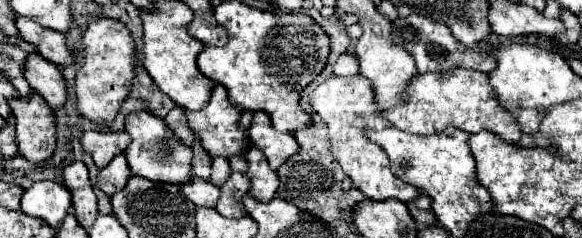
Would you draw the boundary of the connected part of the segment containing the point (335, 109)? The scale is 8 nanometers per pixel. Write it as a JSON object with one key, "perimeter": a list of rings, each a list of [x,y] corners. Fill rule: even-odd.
{"perimeter":[[[363,75],[331,77],[313,91],[309,103],[313,105],[317,115],[329,127],[333,157],[341,163],[343,171],[351,177],[353,185],[361,193],[365,193],[373,201],[385,201],[389,197],[395,197],[399,201],[409,203],[411,199],[419,197],[419,189],[415,189],[409,183],[403,183],[399,177],[395,177],[391,173],[387,153],[379,145],[375,145],[367,139],[369,129],[379,131],[379,129],[385,129],[391,125],[387,119],[381,117],[379,107],[375,107],[373,87],[371,87],[371,81],[367,77],[363,77]]]}

